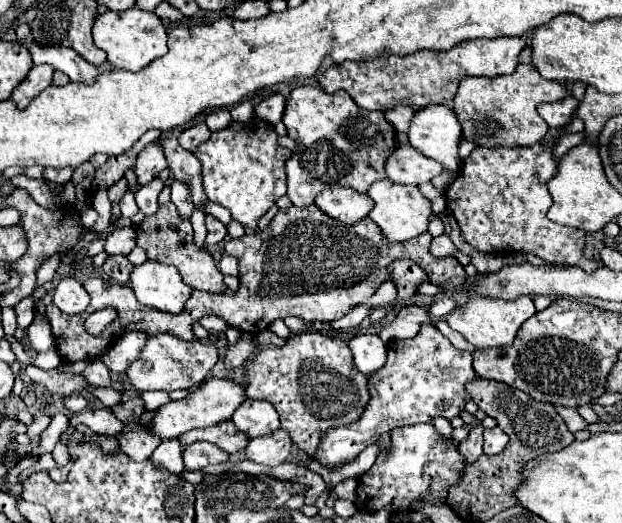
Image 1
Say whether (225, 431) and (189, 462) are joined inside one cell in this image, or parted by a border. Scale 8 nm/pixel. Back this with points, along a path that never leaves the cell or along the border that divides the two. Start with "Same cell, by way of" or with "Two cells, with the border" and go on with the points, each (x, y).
Two cells, with the border (183, 449), (187, 445), (192, 444), (192, 442), (206, 441), (215, 444), (220, 450), (231, 455)

